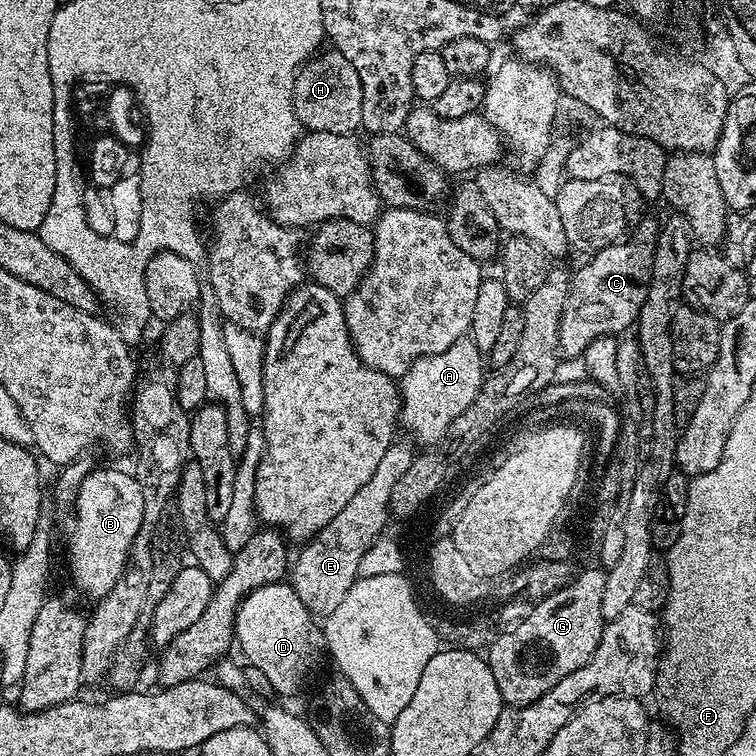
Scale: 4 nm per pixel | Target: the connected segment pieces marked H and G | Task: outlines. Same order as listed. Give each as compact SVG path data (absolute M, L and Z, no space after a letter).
M327 51L313 55L300 65L292 91L294 114L307 131L352 134L357 131L355 128L361 127L362 82L358 70L354 70L340 52Z
M600 566L585 567L559 589L543 599L537 599L533 603L532 613L517 628L512 628L501 636L499 633L488 645L486 659L494 674L494 682L498 682L498 694L505 705L521 708L542 698L542 694L558 686L566 674L574 674L574 670L590 662L594 650L598 650L598 642L606 623L602 614L602 586L606 586L605 569Z

